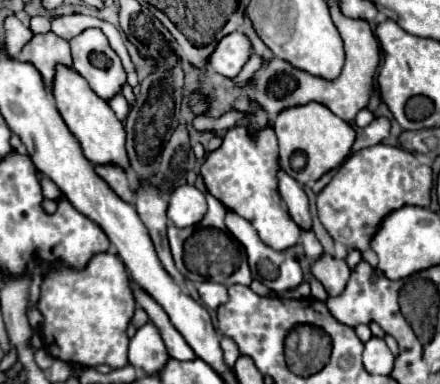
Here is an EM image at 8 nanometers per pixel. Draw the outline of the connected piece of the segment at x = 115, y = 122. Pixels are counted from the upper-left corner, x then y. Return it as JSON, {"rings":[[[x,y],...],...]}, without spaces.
{"rings":[[[57,63],[57,71],[53,77],[53,97],[57,103],[57,109],[67,123],[69,131],[79,139],[85,157],[93,165],[105,165],[105,163],[115,163],[119,167],[129,167],[127,161],[127,151],[125,151],[125,129],[123,123],[115,117],[111,107],[107,105],[105,99],[97,97],[89,83],[73,71],[73,67],[65,67],[63,63]]]}

